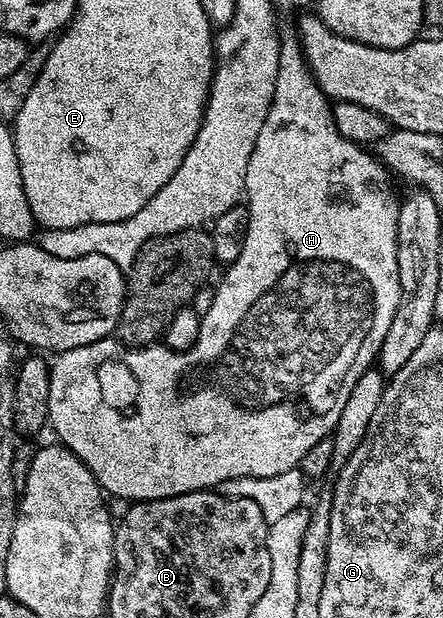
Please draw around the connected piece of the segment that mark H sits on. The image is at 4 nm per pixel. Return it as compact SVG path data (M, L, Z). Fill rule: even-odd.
M293 26L278 28L278 44L280 45L280 61L276 69L276 85L272 93L272 105L268 109L268 117L264 117L264 125L260 125L260 137L256 137L256 145L252 149L252 157L248 161L246 170L246 189L245 198L248 201L250 220L247 222L246 236L243 239L243 248L236 261L225 268L226 276L222 279L222 284L214 291L214 296L210 299L206 311L201 312L202 324L200 333L196 341L187 351L171 351L165 345L151 345L148 347L128 347L125 343L118 342L117 338L111 337L92 341L92 345L80 345L76 349L68 349L57 356L58 360L53 360L50 369L50 388L48 389L48 420L49 430L54 430L58 434L57 442L71 451L79 461L85 465L88 470L94 474L98 480L98 486L102 488L107 496L115 499L124 499L127 501L145 501L148 499L167 499L173 495L183 495L189 491L207 490L203 485L202 479L215 479L217 483L222 483L226 479L226 471L218 471L218 463L226 463L226 455L234 455L234 471L275 471L275 473L284 473L285 471L295 470L299 461L304 457L315 442L320 437L329 436L334 430L334 426L343 412L344 405L347 404L348 395L356 386L356 381L360 380L362 374L372 367L372 364L378 358L378 350L384 345L384 337L388 333L388 325L392 325L392 317L396 317L396 309L400 301L400 281L398 280L398 266L396 265L396 245L398 244L398 205L399 196L394 196L394 187L390 184L392 180L391 172L385 163L373 154L369 155L367 148L361 143L354 143L346 139L337 131L334 119L331 115L332 103L326 95L318 88L318 82L310 74L309 67L306 66L305 59L302 58L302 48L297 41L296 31Z

